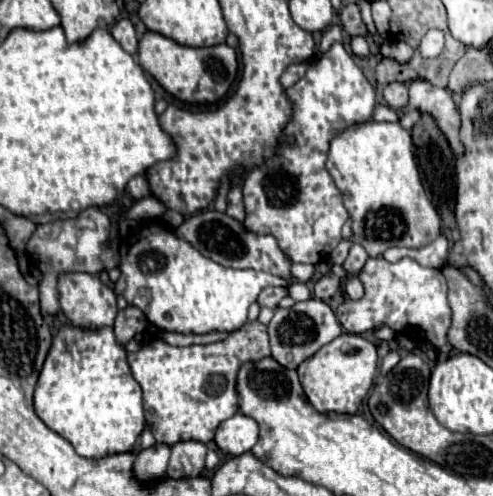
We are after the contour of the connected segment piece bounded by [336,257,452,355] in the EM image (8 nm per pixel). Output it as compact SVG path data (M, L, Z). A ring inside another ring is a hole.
M384 257L368 259L358 279L362 281L366 293L358 301L344 301L336 317L348 333L364 333L378 329L382 323L394 331L406 327L418 327L426 333L426 339L444 355L452 351L448 341L448 329L452 323L452 311L448 305L448 289L442 271L418 265L414 259L404 257L398 263L388 263Z

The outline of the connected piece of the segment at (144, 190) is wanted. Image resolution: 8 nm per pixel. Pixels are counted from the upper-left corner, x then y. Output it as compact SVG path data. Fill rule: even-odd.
M136 175L128 181L128 193L134 197L134 199L144 199L144 197L150 197L150 187L146 183L146 177L144 175Z

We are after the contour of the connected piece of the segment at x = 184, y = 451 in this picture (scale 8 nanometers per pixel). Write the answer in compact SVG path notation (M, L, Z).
M182 441L172 447L168 477L170 479L188 479L200 477L204 473L206 445L198 441Z

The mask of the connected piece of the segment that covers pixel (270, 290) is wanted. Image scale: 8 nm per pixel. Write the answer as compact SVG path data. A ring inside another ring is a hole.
M266 287L266 289L260 293L258 303L260 303L262 307L272 307L272 309L276 309L278 303L280 303L280 299L286 297L286 295L288 295L288 289L286 289L286 287Z

